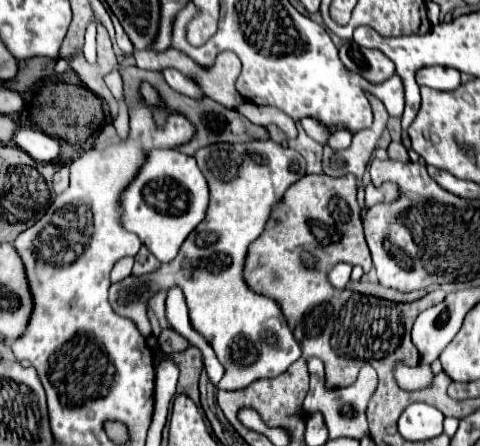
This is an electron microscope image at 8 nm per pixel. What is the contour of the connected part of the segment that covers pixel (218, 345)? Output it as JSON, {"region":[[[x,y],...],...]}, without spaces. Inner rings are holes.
{"region":[[[271,138],[239,144],[211,144],[197,150],[195,160],[209,184],[209,210],[205,214],[205,222],[201,222],[201,226],[197,226],[197,230],[193,230],[193,234],[189,234],[189,238],[181,244],[177,258],[169,264],[159,266],[157,292],[171,290],[173,286],[179,286],[183,290],[191,326],[209,342],[209,346],[215,350],[219,362],[225,368],[223,390],[241,390],[255,380],[283,374],[285,368],[289,368],[297,358],[301,358],[301,348],[293,338],[279,304],[271,298],[255,294],[243,282],[243,260],[249,244],[263,232],[271,206],[281,200],[281,196],[293,182],[305,176],[307,162],[297,150],[283,148],[281,144],[275,144]],[[221,156],[243,158],[239,158],[239,162],[227,162],[227,168],[223,170]]]}

